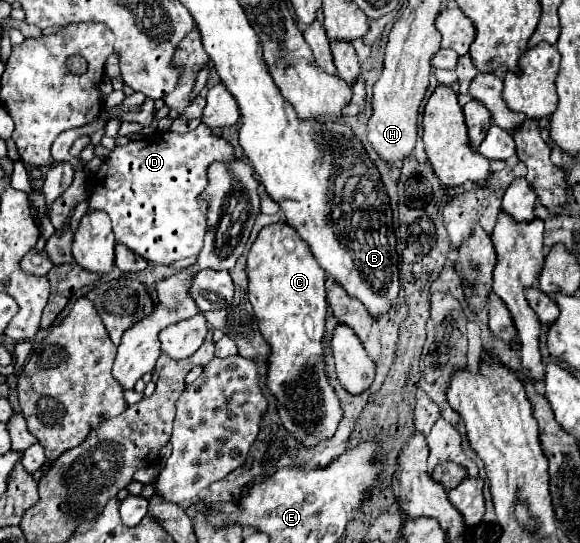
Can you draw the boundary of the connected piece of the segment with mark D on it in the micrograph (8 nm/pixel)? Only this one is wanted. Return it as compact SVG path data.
M203 123L183 135L157 131L115 147L93 175L89 211L107 213L117 243L149 263L165 265L175 259L195 257L207 229L207 205L199 195L209 183L207 169L215 161L235 161L233 145L213 135Z

